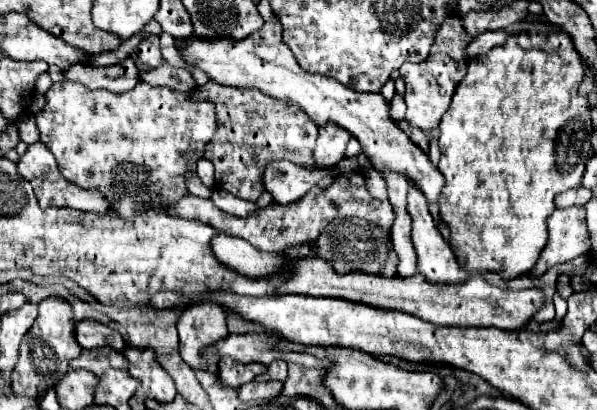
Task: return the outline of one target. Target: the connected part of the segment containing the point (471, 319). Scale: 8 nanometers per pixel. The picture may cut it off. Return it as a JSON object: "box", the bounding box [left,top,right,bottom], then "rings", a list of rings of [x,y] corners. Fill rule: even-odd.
{"box":[279,258,545,330],"rings":[[[303,258],[293,266],[293,274],[281,284],[279,294],[305,294],[305,296],[327,296],[363,302],[375,308],[403,310],[421,320],[437,326],[495,326],[501,330],[521,330],[533,314],[545,304],[543,288],[529,288],[521,292],[505,292],[483,280],[483,276],[469,276],[459,286],[437,286],[429,284],[421,272],[409,278],[383,278],[365,272],[351,272],[345,276],[335,274],[333,266],[321,258]]]}

